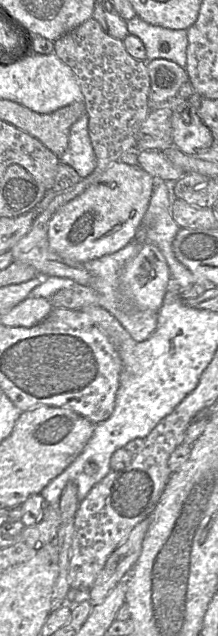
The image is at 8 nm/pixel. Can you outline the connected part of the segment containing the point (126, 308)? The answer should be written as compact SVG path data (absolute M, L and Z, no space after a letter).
M133 239L124 248L115 253L92 259L84 263L84 266L92 275L91 286L99 294L99 306L109 311L136 342L143 342L148 339L157 327L157 312L136 308L131 299L122 290L121 285L121 273L125 263L129 259L135 257L142 246L143 245L135 243Z

